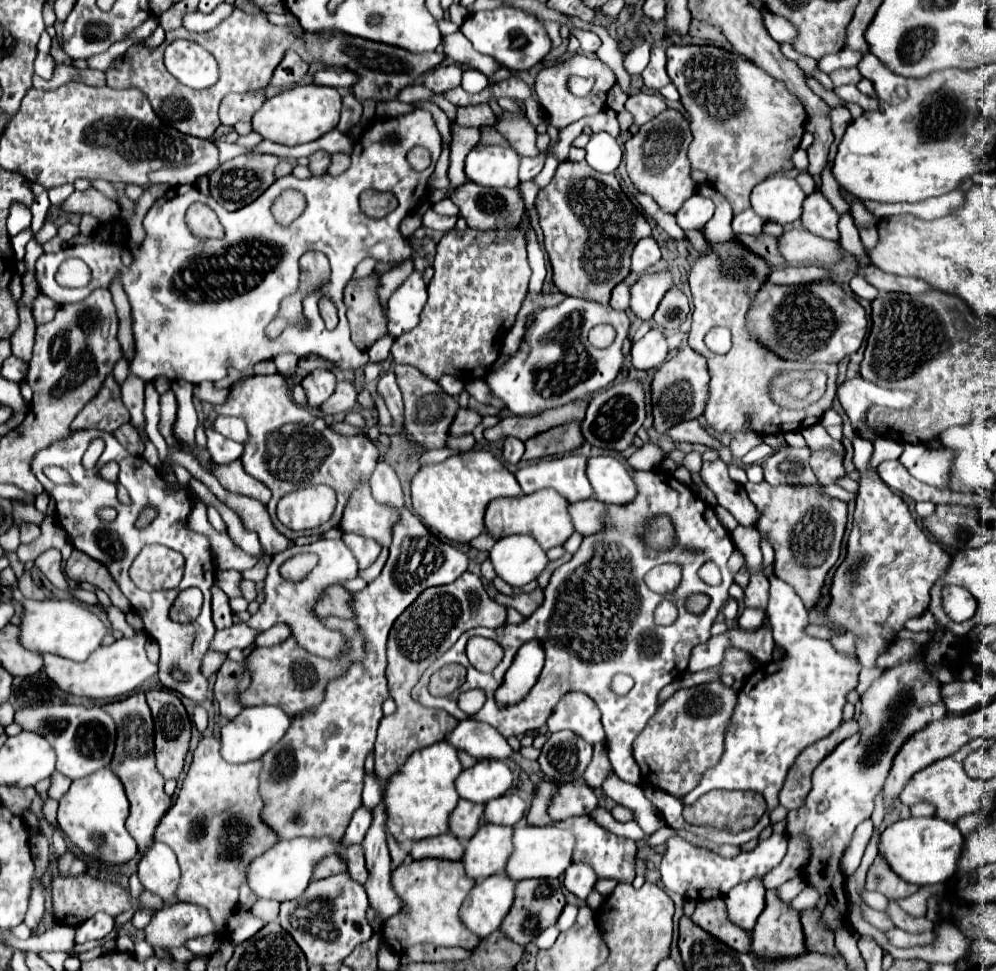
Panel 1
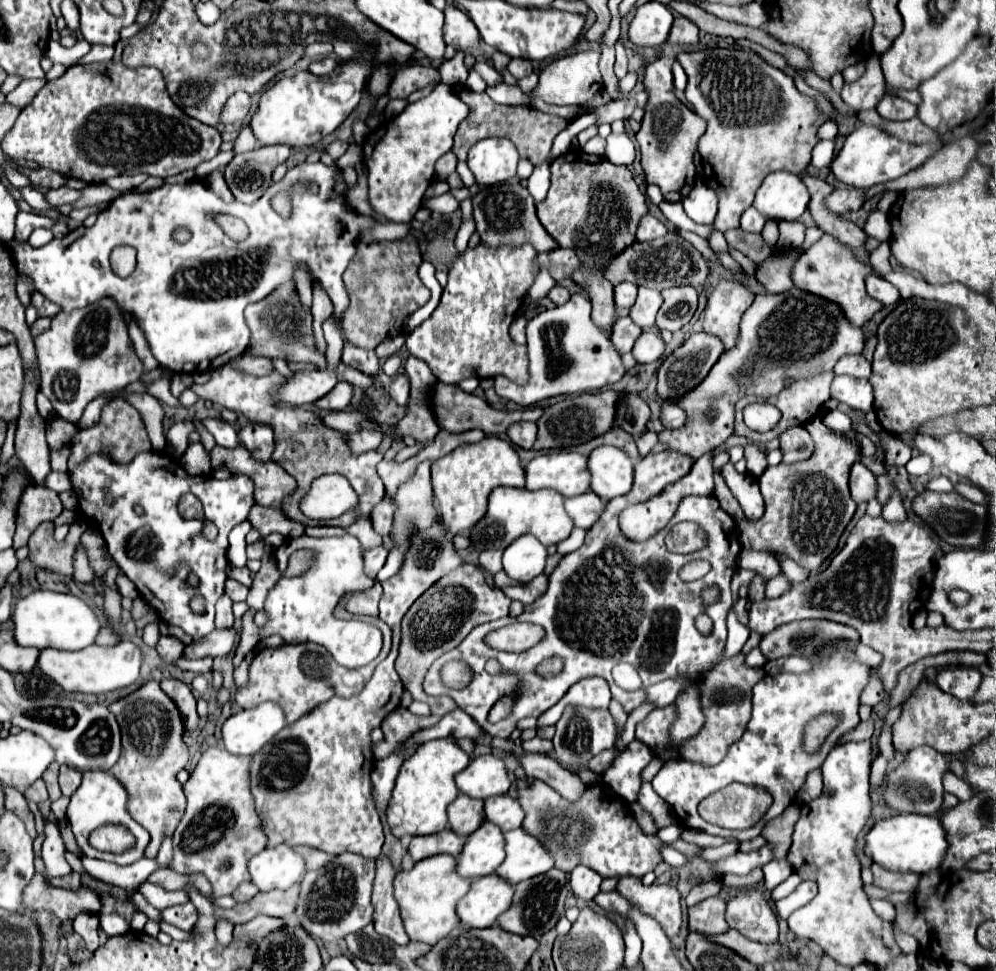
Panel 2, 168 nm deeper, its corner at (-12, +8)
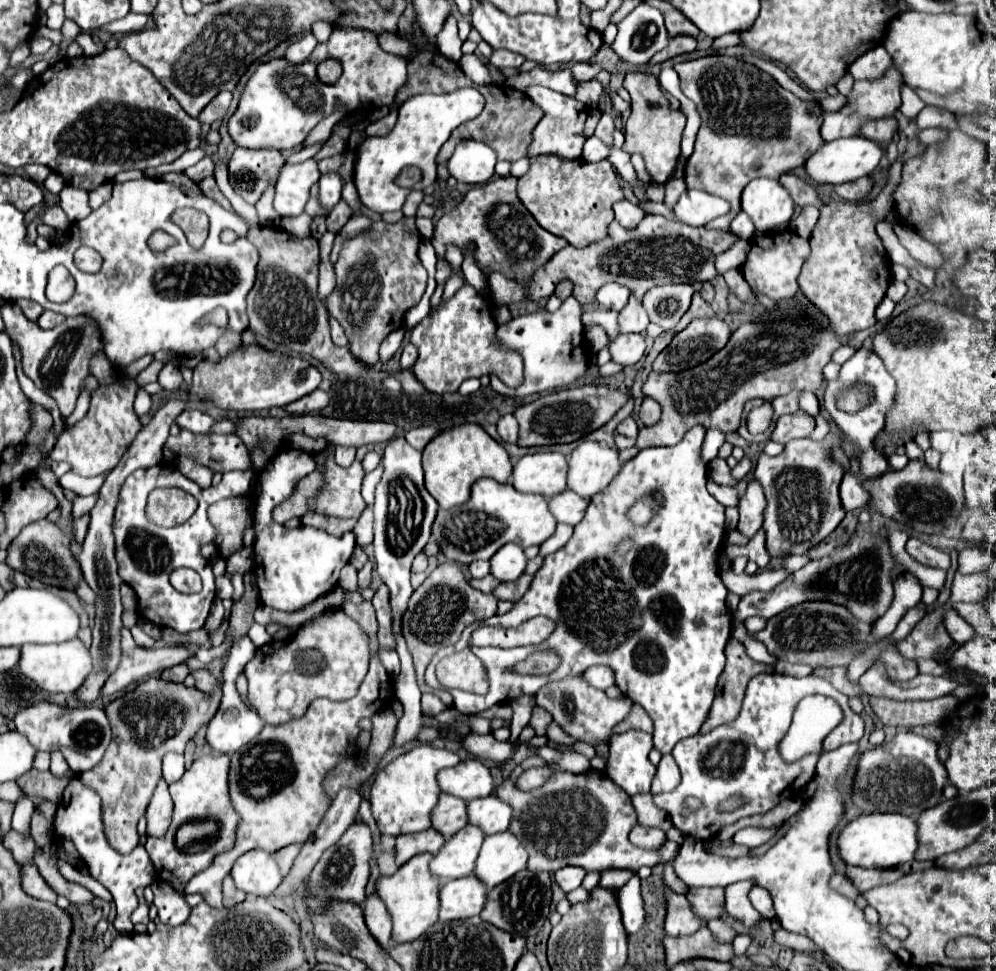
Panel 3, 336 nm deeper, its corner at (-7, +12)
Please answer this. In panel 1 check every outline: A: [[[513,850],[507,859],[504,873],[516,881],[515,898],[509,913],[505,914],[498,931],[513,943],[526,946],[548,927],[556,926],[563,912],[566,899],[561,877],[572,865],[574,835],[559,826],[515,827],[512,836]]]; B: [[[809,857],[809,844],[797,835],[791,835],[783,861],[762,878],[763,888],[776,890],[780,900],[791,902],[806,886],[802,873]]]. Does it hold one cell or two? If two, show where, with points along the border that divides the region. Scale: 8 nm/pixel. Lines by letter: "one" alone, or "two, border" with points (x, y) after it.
A: two, border (560, 878), (525, 878), (516, 882)
B: two, border (802, 874), (785, 880), (775, 889)

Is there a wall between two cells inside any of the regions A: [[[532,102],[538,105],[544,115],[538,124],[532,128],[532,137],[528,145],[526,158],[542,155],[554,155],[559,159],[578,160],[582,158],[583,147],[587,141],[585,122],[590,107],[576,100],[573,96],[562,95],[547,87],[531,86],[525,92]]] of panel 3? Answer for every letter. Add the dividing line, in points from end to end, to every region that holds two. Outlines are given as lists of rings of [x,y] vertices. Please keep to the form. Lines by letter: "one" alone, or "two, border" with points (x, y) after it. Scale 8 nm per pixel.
A: one

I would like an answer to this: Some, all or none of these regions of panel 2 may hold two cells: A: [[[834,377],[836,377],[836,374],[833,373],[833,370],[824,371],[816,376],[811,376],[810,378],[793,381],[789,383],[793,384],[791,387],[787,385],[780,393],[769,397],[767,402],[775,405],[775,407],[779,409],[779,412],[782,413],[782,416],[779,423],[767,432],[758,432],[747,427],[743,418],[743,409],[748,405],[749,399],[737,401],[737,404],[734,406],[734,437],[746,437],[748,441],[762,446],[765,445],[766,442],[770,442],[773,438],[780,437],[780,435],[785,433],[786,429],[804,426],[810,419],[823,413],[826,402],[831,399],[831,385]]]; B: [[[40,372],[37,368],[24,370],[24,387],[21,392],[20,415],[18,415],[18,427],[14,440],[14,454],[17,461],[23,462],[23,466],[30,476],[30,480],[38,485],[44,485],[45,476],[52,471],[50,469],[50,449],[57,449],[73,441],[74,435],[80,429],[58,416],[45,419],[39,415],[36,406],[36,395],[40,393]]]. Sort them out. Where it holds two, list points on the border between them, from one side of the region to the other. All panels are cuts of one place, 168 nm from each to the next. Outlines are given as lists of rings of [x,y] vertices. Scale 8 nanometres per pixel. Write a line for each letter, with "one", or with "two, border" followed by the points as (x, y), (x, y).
A: one
B: two, border (48, 419), (45, 425), (45, 440), (50, 448)

